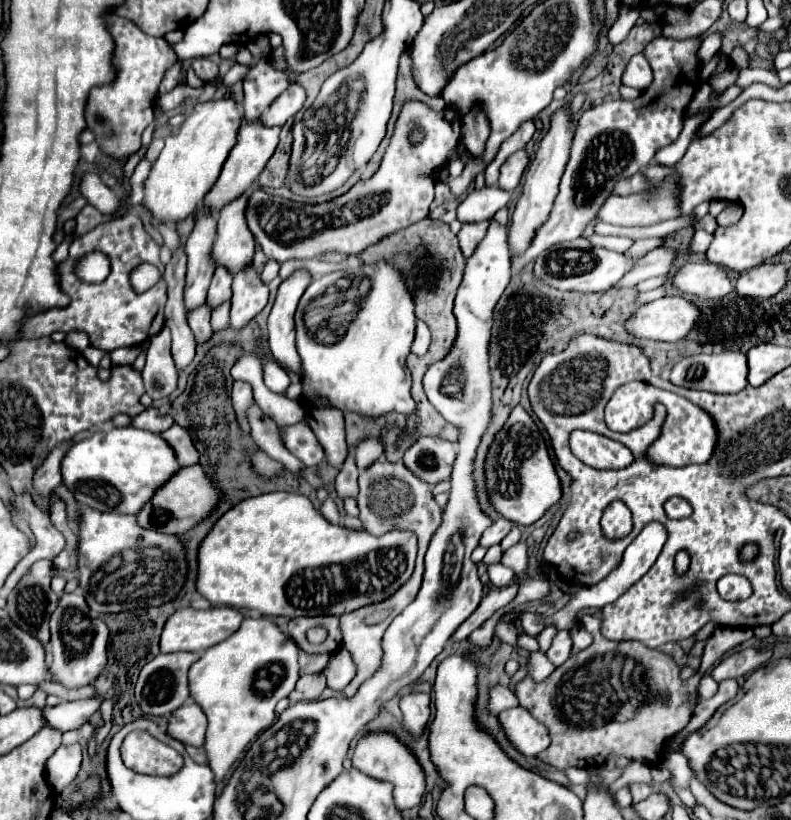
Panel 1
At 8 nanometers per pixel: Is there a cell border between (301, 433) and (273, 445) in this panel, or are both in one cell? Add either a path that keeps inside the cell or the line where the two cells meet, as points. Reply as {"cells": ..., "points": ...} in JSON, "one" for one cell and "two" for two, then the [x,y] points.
{"cells":"two","points":[[280,427],[280,435],[282,435],[283,442],[288,451],[299,458],[306,467]]}

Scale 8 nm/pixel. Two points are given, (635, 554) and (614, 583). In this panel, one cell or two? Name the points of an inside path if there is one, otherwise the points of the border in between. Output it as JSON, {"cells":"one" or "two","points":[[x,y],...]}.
{"cells":"one","points":[[627,569]]}

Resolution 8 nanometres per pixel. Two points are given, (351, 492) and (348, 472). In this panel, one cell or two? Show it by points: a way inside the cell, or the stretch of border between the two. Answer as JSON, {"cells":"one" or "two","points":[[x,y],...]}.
{"cells":"one","points":[[341,482]]}

